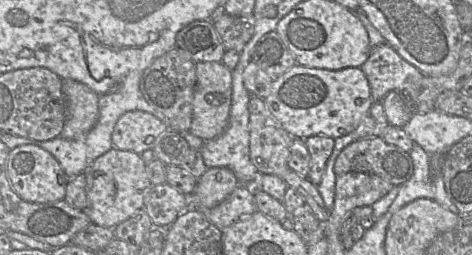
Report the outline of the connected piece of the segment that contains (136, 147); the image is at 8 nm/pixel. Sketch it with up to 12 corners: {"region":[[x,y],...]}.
{"region":[[128,111],[115,124],[112,144],[141,155],[167,129],[152,113]]}

